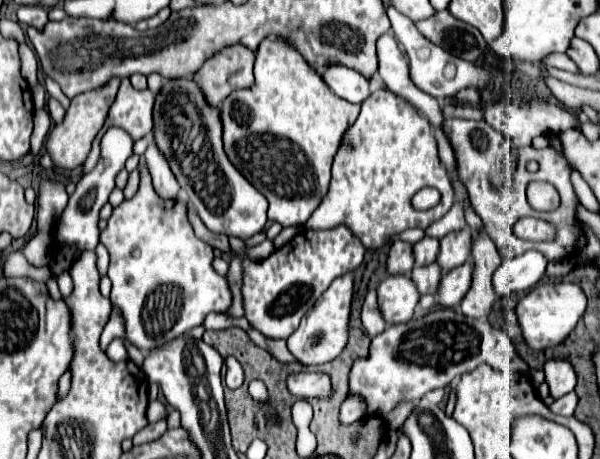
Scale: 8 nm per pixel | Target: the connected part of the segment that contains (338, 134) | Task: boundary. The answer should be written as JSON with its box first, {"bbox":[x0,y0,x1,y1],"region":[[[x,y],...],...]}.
{"bbox":[220,36,360,226],"region":[[[268,36],[256,50],[254,84],[246,90],[234,90],[220,106],[224,152],[236,170],[266,196],[270,204],[268,220],[280,222],[282,226],[304,224],[326,194],[334,152],[340,146],[342,134],[356,122],[358,114],[360,106],[336,96],[324,82],[322,74],[306,62],[292,42],[286,42],[282,36]]]}

